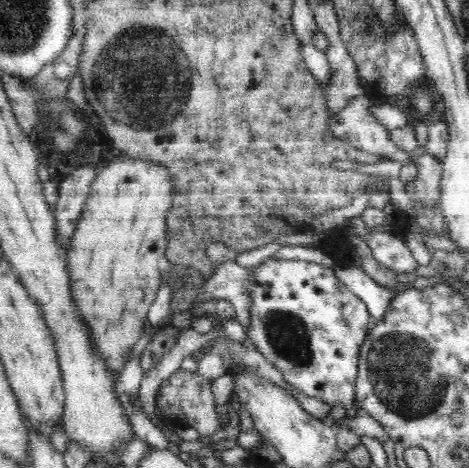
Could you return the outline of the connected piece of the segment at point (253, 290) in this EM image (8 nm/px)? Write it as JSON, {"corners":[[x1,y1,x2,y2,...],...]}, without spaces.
{"corners":[[275,256,253,268,248,293,252,297,252,306,247,340,256,346,266,361,282,372,288,384,306,396,317,398,331,407,351,408,356,403,359,350,370,329,366,303,339,280,332,268,304,260,278,260]]}

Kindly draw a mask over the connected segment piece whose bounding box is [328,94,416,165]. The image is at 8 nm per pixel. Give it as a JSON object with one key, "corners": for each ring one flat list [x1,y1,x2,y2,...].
{"corners":[[366,94,357,96,354,100,351,100,350,104,344,108,336,118,331,118,328,123,330,126,330,132,334,137,341,141,348,142,354,149,362,150,370,154,378,154,382,157,389,157,392,160,398,160,402,165,412,162,416,157,411,152,400,149,392,137,390,137,389,128,382,126,377,118,373,116,371,112,372,102,368,99]]}

